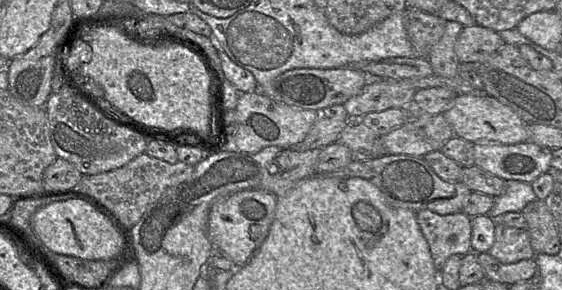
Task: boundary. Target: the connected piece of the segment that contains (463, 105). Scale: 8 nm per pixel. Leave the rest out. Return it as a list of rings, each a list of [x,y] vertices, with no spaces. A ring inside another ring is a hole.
[[[457,95],[442,114],[455,136],[474,144],[512,145],[529,140],[528,124],[510,107],[489,95]]]

